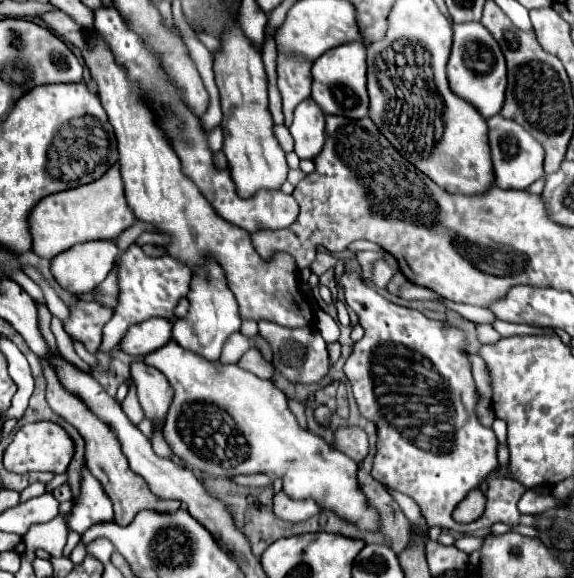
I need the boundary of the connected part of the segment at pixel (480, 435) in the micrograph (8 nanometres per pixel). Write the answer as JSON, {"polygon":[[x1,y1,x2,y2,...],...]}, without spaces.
{"polygon":[[356,272,342,274,336,278,336,282,346,292,346,304,358,314,358,322,364,328,362,340,354,344,352,354,348,356,344,364,344,374,352,384,354,398,358,402,360,414,368,420,372,420,378,428,378,440,376,440,376,454,372,464,372,476,388,486,394,488,406,496,410,496,422,510,426,522,430,528,440,526,442,530,454,530,460,534,470,534,478,528,490,528,494,522,504,524,526,524,534,526,534,516,520,514,516,508,516,502,526,492,526,488,520,482,512,480,490,480,490,492,486,502,486,512,472,524,456,524,452,520,452,510,456,504,496,468,496,434,492,428,486,428,480,424,476,414,478,404,478,390,472,380,472,366,468,360,468,338,466,332,450,326,440,320,426,318,422,312,414,308,398,306,384,296,380,296,376,290,362,284,360,276]]}

